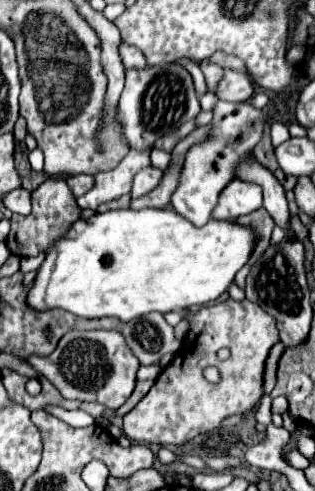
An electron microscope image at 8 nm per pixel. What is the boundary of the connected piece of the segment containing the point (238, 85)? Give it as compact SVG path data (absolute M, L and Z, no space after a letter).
M227 69L219 83L217 97L223 101L249 101L253 97L253 81L249 73L237 73Z

